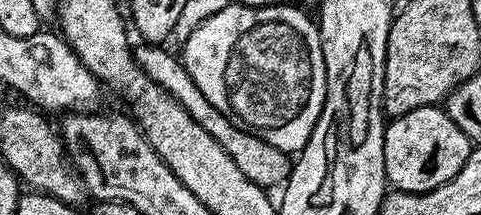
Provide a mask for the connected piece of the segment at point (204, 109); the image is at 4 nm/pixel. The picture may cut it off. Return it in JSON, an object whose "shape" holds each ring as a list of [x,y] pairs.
{"shape":[[[162,45],[141,46],[133,48],[134,60],[138,62],[138,66],[148,73],[148,77],[152,77],[152,81],[156,81],[156,85],[160,85],[160,89],[167,91],[177,103],[184,105],[184,109],[188,109],[188,117],[192,117],[198,125],[203,126],[212,137],[216,138],[217,143],[232,157],[236,162],[236,167],[250,181],[263,189],[271,189],[270,187],[274,185],[280,187],[285,184],[290,178],[292,166],[287,152],[276,149],[275,146],[248,133],[224,117],[220,109],[216,109],[216,105],[212,105],[212,101],[208,101],[208,97],[204,97],[204,93],[196,89],[194,78],[188,73],[188,69],[184,69],[181,58],[175,52],[173,55],[172,52],[165,51],[166,47]]]}

